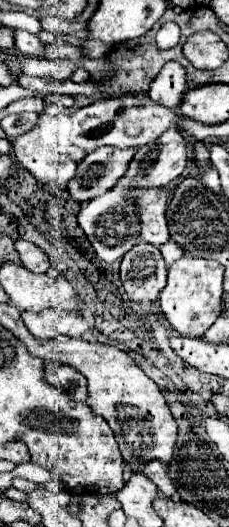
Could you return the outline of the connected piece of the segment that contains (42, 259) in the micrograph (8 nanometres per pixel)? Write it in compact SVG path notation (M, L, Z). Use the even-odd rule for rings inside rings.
M16 240L16 250L20 254L20 262L32 270L32 272L46 272L48 270L48 258L46 254L32 242L26 240Z

